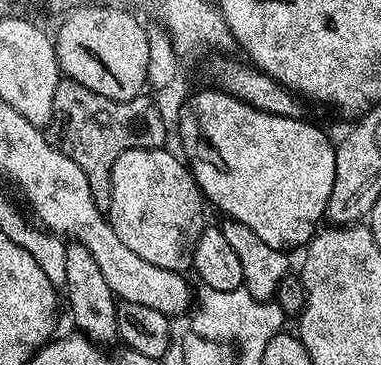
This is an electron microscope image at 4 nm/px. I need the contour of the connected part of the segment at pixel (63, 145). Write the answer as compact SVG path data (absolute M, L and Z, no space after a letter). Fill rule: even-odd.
M64 77L57 84L53 112L54 125L59 125L58 149L69 156L81 172L85 172L93 204L104 212L111 209L113 164L117 164L117 156L130 150L158 150L168 145L167 122L147 96L128 102L109 100L105 96L97 96L97 92L85 88L85 84L77 84L73 79Z

